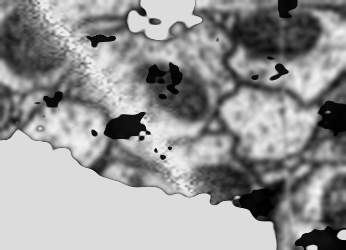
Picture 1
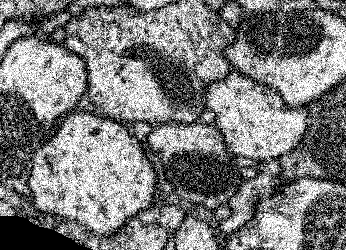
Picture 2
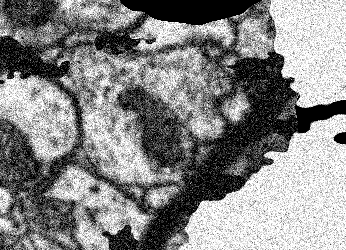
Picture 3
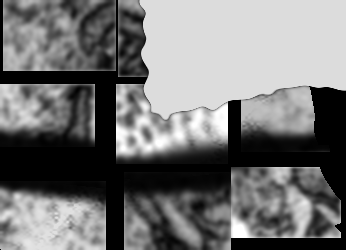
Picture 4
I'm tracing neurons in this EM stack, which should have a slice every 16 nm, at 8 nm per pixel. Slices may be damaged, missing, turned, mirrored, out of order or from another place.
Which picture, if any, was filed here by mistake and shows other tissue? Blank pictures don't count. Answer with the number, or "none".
4

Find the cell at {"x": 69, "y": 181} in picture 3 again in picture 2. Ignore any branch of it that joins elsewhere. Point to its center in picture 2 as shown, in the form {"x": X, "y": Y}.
{"x": 89, "y": 168}

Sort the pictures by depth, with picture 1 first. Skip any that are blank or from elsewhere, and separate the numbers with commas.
1, 3, 2

